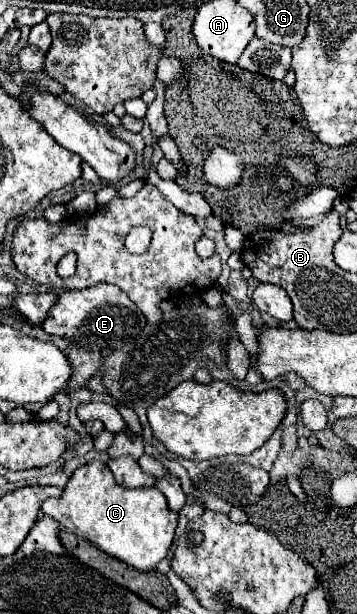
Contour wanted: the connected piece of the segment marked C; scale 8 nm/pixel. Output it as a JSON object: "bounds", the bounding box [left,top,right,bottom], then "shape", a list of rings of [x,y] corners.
{"bounds":[41,460,177,572],"shape":[[[93,460],[77,468],[59,498],[41,504],[43,514],[55,518],[63,530],[91,542],[101,552],[125,562],[141,572],[155,570],[167,556],[177,528],[177,514],[167,508],[167,500],[157,488],[121,488],[105,462]]]}

